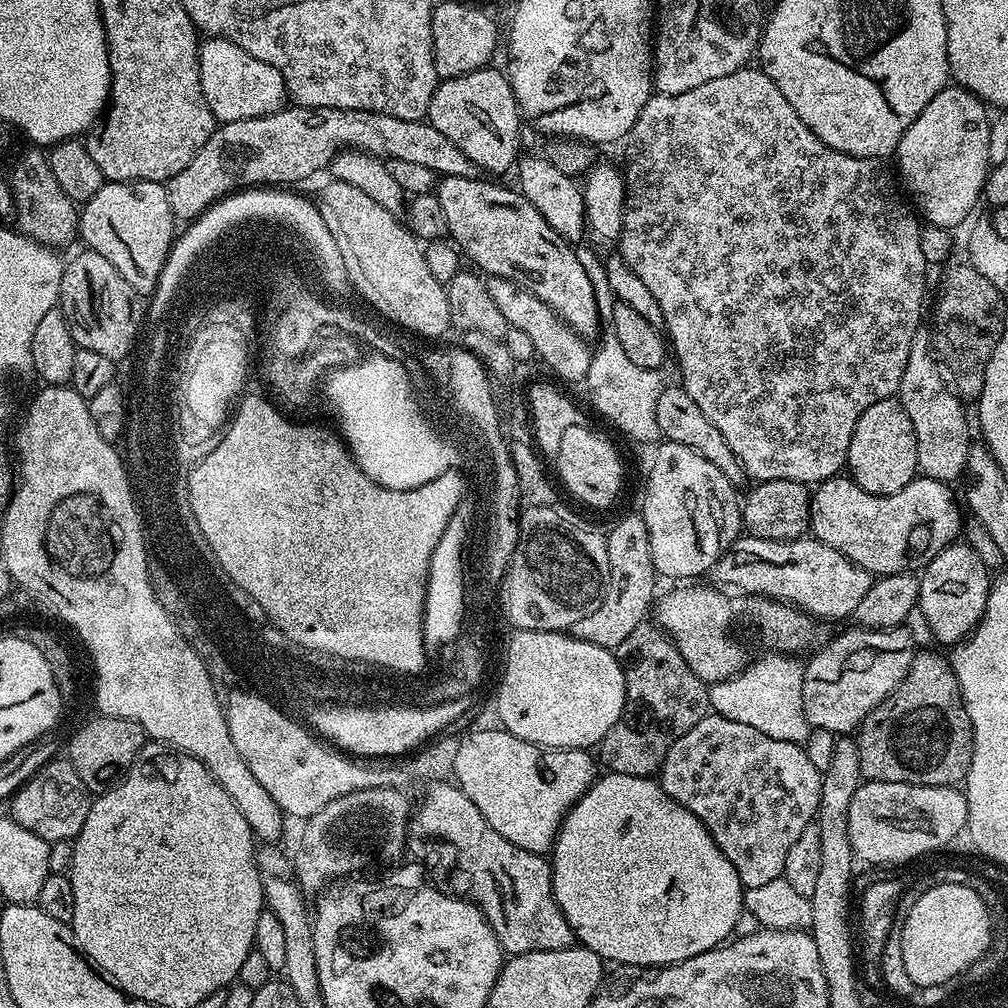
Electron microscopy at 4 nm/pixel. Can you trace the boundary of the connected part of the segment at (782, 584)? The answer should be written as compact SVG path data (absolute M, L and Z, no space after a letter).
M747 534L741 535L717 560L710 573L720 586L727 586L740 594L768 596L795 605L817 621L842 620L856 611L862 594L870 590L874 579L871 572L850 562L834 546L826 546L815 538L799 540L767 540Z

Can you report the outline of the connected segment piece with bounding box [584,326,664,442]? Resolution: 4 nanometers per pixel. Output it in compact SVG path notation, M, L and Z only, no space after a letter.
M611 326L599 337L600 346L593 351L590 370L584 379L593 408L610 420L622 433L640 442L650 442L660 436L657 420L657 400L664 387L657 369L637 366L623 352L618 336Z

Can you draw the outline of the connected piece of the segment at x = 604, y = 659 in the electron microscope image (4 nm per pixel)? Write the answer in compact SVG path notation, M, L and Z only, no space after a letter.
M516 630L511 635L511 655L502 660L504 677L496 692L496 712L504 731L542 748L588 750L599 745L624 709L624 670L620 661L609 649L574 638L567 631Z

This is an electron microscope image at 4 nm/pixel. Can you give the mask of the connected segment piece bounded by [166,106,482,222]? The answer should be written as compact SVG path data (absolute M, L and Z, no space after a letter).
M285 106L274 114L220 124L210 134L206 146L202 146L202 150L198 150L198 154L190 158L190 166L178 170L178 174L174 174L174 178L166 182L170 210L177 221L191 222L212 204L237 190L251 189L253 186L296 186L294 184L299 180L308 180L323 168L325 171L341 150L355 150L388 160L414 162L426 166L440 178L457 176L475 180L482 172L477 164L466 158L466 154L462 154L462 150L458 150L458 146L454 146L454 142L450 142L450 138L446 138L446 134L441 134L427 119L394 118L390 114L378 114L370 110Z

